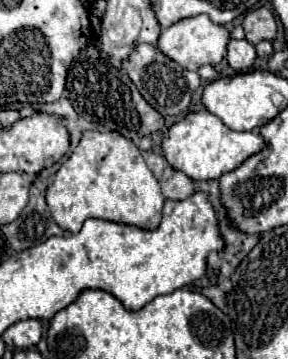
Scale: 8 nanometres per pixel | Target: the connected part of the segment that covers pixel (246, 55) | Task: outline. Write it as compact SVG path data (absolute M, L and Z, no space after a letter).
M231 39L227 45L227 61L235 71L249 71L255 63L255 47L251 43Z

